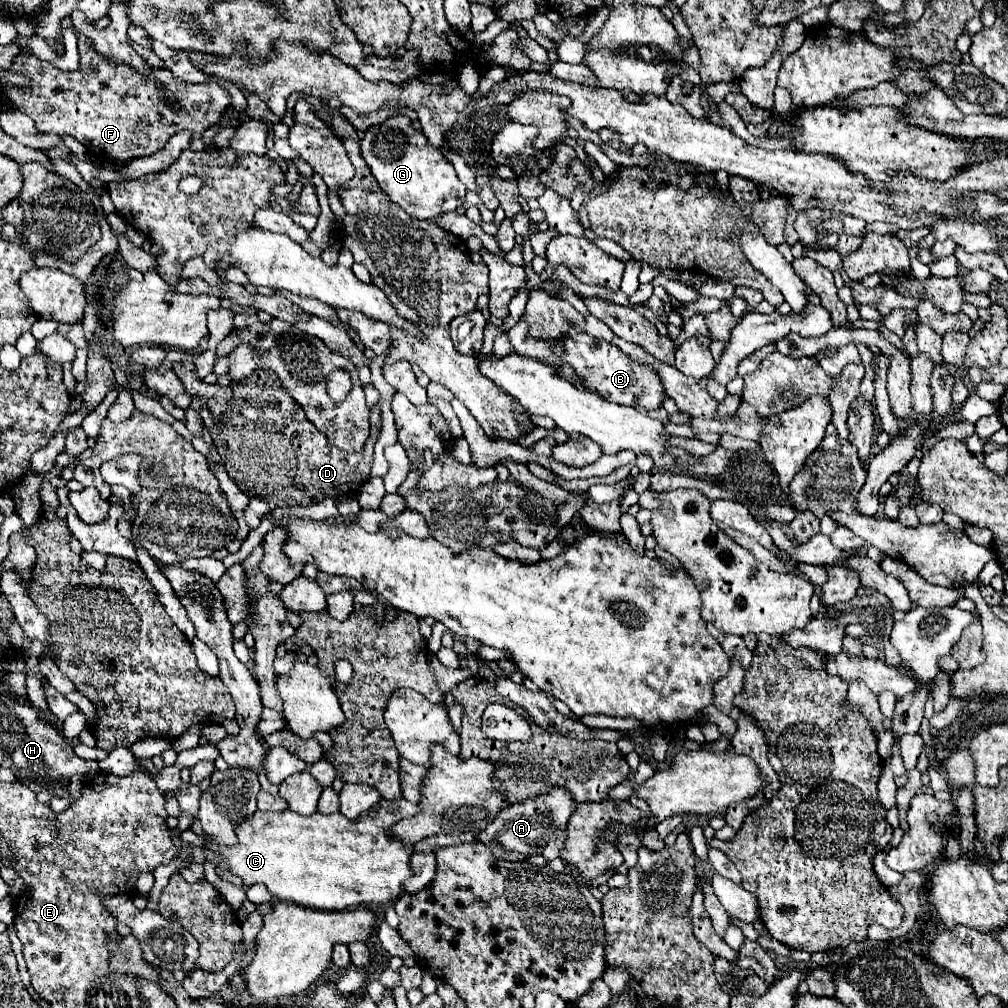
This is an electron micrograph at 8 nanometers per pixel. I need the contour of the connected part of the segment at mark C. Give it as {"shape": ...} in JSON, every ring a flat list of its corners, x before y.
{"shape":[[407,800,375,804,375,808,363,812,363,816,359,816,357,820,347,820,343,814,315,812,311,816,301,816,291,810,277,812,277,814,257,810,247,822,235,828,239,844,223,848,213,844,205,836,205,846,209,850,217,850,225,858,229,870,237,874,245,886,263,882,277,900,285,900,285,902,293,902,293,904,317,908,317,910,347,910,347,908,371,904,371,902,387,904,397,900,405,892,403,884,413,876,413,868,411,868,413,844,405,844,397,836,391,836,391,828,401,818,415,816,417,812,419,808,409,804]]}

